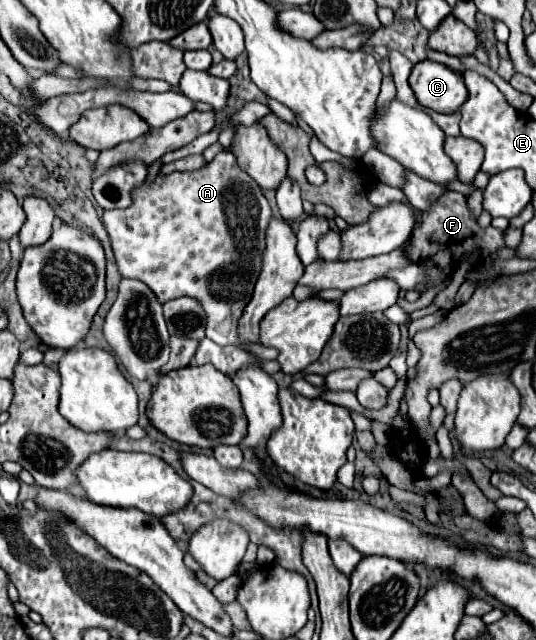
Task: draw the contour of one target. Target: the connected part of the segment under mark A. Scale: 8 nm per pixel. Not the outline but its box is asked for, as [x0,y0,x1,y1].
[102,150,276,360]

